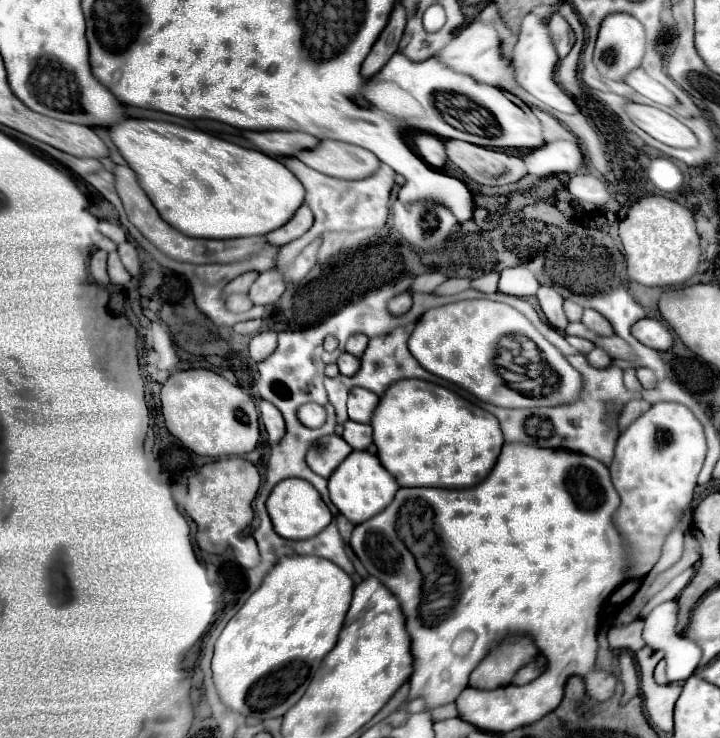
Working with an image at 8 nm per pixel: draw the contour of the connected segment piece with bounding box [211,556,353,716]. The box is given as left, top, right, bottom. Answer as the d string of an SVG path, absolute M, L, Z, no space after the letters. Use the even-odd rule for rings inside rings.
M319 556L279 558L215 642L211 672L221 702L233 712L249 716L245 696L259 678L293 660L319 666L321 658L335 646L351 596L353 580L331 560Z

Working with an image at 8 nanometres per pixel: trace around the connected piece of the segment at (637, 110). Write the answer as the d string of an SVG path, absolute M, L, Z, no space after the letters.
M629 102L625 104L625 112L635 126L639 126L643 132L667 146L687 148L695 144L695 138L683 132L683 124L659 108Z

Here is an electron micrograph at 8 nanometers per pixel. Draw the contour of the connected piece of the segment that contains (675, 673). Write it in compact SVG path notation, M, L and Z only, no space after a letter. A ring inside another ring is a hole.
M669 616L669 624L655 624L655 636L645 636L645 642L665 652L667 680L685 682L685 678L695 672L701 660L701 650L695 642L677 634L675 624L677 616Z

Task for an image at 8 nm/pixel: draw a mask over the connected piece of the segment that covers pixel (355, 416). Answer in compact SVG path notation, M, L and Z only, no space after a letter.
M353 388L349 392L349 400L347 400L347 408L349 408L349 418L355 420L355 422L361 422L361 420L371 420L371 414L375 410L379 402L379 396L373 394L371 390L365 390L365 388Z

